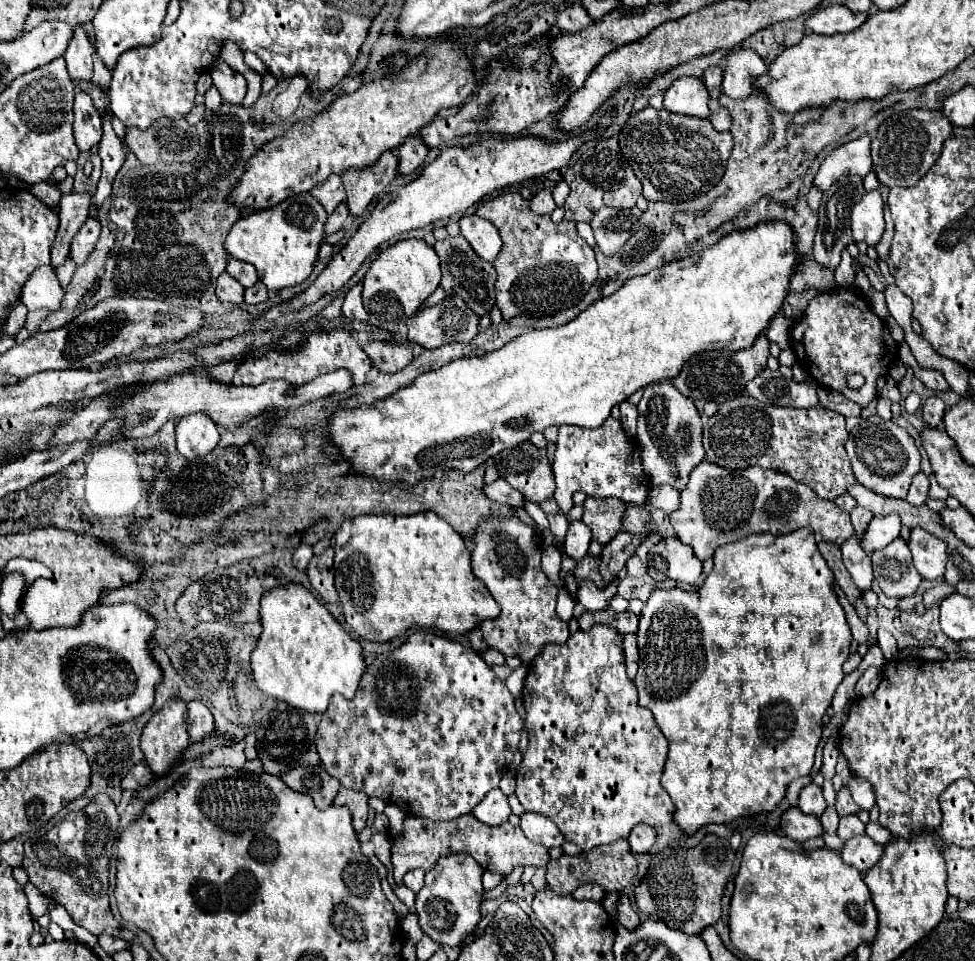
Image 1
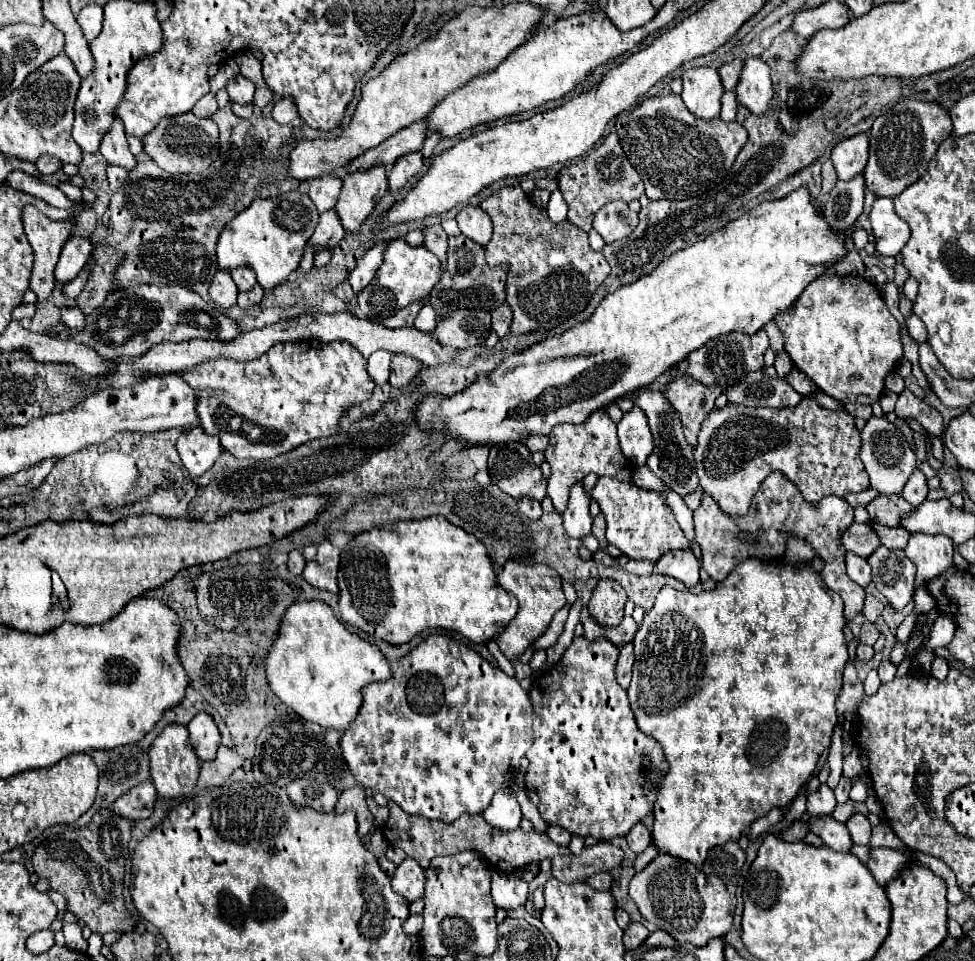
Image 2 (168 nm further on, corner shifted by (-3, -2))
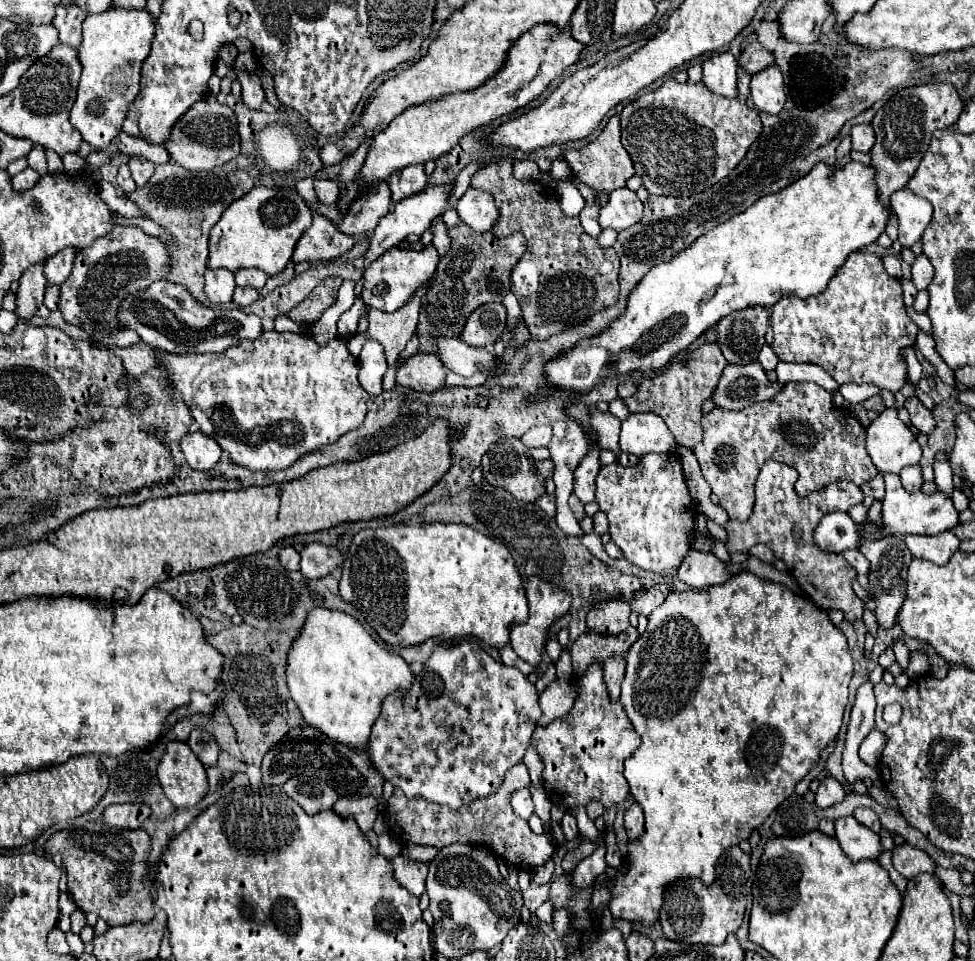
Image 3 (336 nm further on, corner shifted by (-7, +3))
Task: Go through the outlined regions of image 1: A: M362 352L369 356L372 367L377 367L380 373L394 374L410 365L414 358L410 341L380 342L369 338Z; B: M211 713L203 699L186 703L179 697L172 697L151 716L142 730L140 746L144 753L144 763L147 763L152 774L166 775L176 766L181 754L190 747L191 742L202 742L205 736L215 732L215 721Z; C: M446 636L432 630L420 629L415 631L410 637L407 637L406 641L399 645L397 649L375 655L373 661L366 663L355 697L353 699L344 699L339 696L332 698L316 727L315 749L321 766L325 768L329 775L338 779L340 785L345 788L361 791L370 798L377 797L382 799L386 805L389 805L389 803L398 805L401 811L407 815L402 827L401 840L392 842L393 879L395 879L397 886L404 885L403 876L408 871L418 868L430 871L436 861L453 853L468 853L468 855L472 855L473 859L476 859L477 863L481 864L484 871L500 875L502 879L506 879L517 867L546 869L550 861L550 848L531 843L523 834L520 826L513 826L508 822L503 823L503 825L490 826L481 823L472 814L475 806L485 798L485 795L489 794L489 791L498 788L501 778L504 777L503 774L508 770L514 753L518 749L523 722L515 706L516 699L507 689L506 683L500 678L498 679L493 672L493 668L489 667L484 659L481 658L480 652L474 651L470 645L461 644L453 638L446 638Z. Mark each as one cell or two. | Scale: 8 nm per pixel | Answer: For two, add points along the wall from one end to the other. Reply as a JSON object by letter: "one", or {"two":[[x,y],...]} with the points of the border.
{"A":"one","B":{"two":[[187,703],[186,729],[192,741]]},"C":{"two":[[471,814],[462,814],[459,817],[444,821],[413,814],[407,815]]}}

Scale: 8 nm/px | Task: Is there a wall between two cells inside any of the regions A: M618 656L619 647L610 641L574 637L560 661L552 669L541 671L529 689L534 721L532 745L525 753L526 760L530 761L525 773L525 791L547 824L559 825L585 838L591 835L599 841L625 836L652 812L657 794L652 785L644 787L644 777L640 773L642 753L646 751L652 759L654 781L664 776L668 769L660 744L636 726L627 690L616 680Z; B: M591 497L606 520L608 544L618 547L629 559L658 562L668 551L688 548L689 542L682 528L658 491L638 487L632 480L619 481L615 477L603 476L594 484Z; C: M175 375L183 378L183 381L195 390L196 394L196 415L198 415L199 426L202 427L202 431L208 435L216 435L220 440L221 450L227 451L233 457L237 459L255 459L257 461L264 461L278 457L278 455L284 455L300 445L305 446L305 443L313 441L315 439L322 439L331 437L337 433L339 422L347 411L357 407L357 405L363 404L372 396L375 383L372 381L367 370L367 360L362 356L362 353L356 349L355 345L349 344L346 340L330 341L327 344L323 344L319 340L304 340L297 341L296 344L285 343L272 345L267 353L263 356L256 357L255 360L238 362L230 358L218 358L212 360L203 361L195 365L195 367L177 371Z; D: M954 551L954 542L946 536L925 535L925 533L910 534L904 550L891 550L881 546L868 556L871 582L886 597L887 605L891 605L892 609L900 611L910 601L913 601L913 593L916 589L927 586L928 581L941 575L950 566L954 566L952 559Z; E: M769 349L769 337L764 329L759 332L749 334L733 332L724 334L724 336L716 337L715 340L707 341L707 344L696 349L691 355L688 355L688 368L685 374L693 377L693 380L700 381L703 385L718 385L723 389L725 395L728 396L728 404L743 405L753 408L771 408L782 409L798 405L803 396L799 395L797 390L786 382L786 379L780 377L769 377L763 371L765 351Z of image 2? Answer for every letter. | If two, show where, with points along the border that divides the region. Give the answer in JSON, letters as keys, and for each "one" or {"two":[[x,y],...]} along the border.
{"A":"one","B":"one","C":"one","D":{"two":[[903,550],[915,567],[915,575],[913,577],[913,587],[915,589]]},"E":{"two":[[762,370],[748,372],[737,382],[723,390]]}}

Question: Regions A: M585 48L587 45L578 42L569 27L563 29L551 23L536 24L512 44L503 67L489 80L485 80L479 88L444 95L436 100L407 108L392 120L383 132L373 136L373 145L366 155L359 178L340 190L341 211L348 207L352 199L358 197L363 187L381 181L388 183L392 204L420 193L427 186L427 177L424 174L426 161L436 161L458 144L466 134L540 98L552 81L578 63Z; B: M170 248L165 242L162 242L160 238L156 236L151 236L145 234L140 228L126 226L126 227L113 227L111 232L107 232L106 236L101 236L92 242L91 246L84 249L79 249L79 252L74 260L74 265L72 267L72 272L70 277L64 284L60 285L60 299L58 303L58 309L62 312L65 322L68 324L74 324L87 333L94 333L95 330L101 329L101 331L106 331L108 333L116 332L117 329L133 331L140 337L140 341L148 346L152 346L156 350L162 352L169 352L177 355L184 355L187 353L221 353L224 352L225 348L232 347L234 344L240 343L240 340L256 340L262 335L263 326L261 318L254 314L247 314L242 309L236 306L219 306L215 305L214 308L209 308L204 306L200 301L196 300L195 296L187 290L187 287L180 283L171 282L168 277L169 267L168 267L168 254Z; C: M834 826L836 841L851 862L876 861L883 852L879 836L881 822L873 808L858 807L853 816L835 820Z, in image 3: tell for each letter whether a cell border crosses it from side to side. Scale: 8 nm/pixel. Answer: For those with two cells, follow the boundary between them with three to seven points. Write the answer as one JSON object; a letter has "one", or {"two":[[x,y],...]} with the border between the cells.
{"A":{"two":[[423,164],[411,163],[396,169],[387,180]]},"B":{"two":[[166,279],[158,279],[129,294],[120,302],[115,313],[119,328]]},"C":{"two":[[852,816],[865,827],[878,834]]}}

